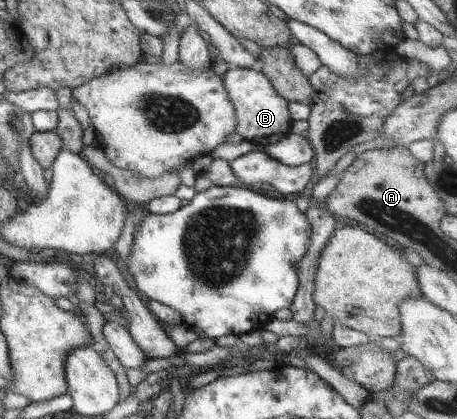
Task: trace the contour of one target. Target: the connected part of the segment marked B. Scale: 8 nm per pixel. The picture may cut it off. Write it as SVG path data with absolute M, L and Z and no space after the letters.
M230 67L222 77L228 99L236 110L237 129L243 140L260 144L276 144L291 134L293 119L288 109L288 100L281 96L272 86L272 82L264 72L253 68Z

